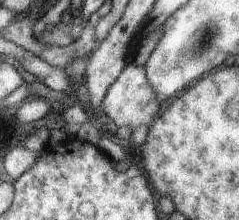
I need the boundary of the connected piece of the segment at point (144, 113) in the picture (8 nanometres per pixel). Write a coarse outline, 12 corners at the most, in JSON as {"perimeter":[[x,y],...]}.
{"perimeter":[[131,62],[101,108],[119,128],[149,126],[161,109],[144,67]]}

